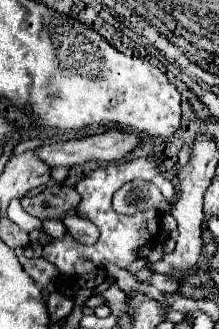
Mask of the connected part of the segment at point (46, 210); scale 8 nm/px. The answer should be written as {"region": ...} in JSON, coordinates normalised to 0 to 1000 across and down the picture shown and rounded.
{"region":[[[215,565],[169,596],[96,602],[96,626],[123,650],[178,669],[279,669],[324,632],[361,620],[370,596],[324,565]]]}

